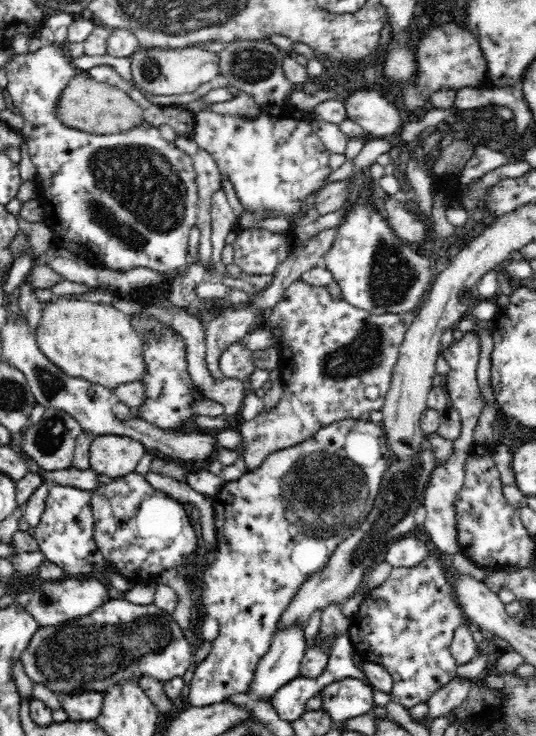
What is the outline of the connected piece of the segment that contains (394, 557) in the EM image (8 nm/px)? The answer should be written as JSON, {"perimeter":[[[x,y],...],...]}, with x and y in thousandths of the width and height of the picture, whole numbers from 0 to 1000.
{"perimeter":[[[754,728],[726,743],[711,760],[733,770],[765,772],[784,766],[800,753],[795,742],[780,731]]]}

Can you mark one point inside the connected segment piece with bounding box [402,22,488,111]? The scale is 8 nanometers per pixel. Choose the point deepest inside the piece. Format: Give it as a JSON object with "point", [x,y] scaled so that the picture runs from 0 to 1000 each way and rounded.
{"point":[840,77]}

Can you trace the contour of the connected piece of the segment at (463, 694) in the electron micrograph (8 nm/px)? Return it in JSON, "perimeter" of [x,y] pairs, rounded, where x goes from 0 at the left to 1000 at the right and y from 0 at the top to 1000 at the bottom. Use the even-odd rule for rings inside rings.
{"perimeter":[[[847,921],[832,932],[813,938],[797,951],[799,971],[806,976],[838,970],[847,962],[858,959],[873,948],[873,939],[881,931],[896,929],[897,924],[873,924],[871,921]]]}

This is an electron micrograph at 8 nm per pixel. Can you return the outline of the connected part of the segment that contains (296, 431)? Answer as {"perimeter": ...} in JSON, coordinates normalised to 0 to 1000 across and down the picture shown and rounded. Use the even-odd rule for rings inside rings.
{"perimeter":[[[560,379],[530,395],[530,402],[513,413],[507,427],[498,428],[500,444],[528,444],[519,496],[528,537],[513,553],[493,557],[444,579],[453,594],[453,622],[463,639],[481,637],[504,617],[573,599],[597,583],[623,573],[642,569],[690,572],[690,563],[716,552],[720,535],[728,530],[731,505],[743,492],[743,478],[774,431],[769,424],[694,427],[664,418],[640,404],[623,406],[612,390],[582,389]]]}

